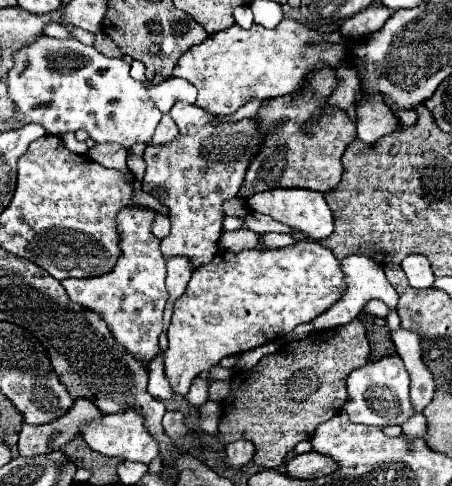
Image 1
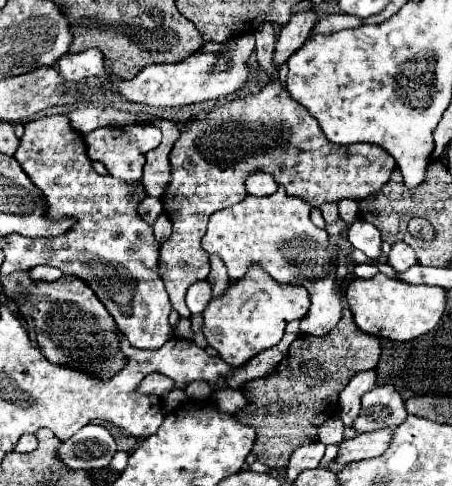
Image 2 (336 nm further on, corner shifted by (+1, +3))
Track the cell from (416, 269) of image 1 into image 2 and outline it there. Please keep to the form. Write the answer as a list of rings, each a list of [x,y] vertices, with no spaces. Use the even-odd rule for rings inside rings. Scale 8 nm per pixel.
[[[394,243],[392,245],[392,251],[390,251],[390,255],[388,255],[388,263],[396,269],[396,271],[406,271],[406,269],[410,269],[412,265],[416,265],[418,263],[418,259],[416,259],[416,253],[414,253],[414,249],[410,247],[410,245],[406,245],[406,243]]]

